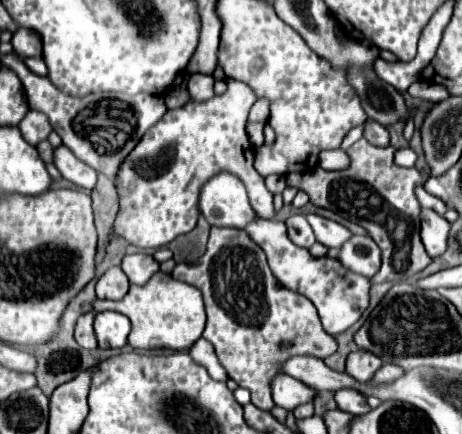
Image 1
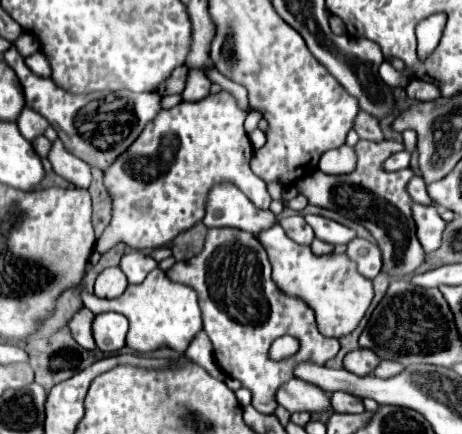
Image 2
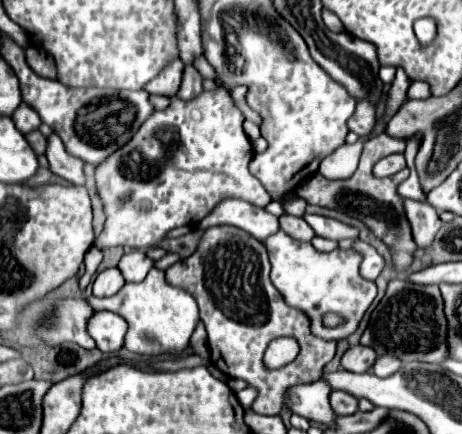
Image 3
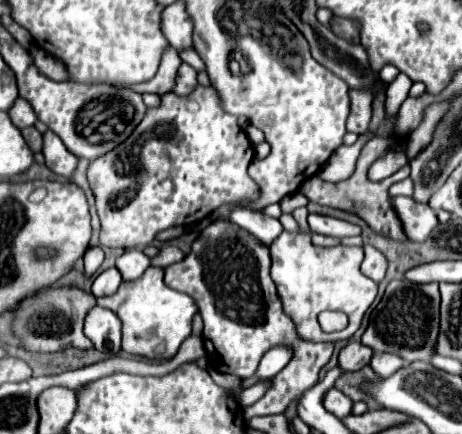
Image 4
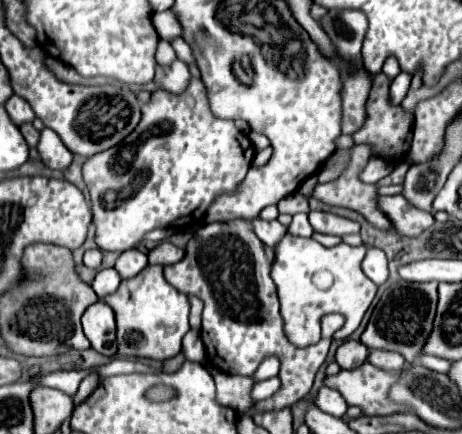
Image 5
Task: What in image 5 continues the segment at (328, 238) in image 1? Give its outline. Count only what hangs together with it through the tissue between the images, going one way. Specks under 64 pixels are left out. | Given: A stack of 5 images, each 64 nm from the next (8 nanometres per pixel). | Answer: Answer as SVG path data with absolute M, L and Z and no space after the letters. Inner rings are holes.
M310 212L310 224L314 232L320 234L334 234L334 236L346 236L346 234L358 234L360 224L334 216L330 212Z

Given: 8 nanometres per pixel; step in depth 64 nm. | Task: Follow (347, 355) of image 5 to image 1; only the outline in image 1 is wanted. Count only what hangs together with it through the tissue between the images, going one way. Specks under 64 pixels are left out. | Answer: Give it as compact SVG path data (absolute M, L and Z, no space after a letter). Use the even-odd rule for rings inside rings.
M364 350L352 352L346 360L346 372L358 382L372 380L372 376L380 366L382 366L382 360L378 360L372 352L364 352Z

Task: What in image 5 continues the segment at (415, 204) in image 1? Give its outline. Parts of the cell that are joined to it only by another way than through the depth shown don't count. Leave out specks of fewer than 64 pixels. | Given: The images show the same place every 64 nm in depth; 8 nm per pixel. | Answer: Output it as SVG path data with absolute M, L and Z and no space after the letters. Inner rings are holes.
M358 144L358 146L354 146L354 150L352 150L352 160L350 160L350 166L346 168L344 176L340 176L340 178L334 180L334 182L316 184L314 190L312 190L312 198L320 200L320 202L324 202L324 204L330 204L330 206L342 206L342 208L356 210L356 212L360 212L372 226L390 232L390 230L394 230L394 226L392 226L390 218L388 218L388 216L380 210L380 206L378 206L378 188L382 188L382 186L386 186L386 184L400 184L400 182L404 182L410 165L397 165L397 167L394 168L394 172L392 172L390 176L386 176L384 180L380 180L378 184L364 184L364 182L360 180L360 172L364 170L364 166L368 164L368 160L370 160L372 156L374 156L374 152L372 152L372 146L370 146L370 144Z

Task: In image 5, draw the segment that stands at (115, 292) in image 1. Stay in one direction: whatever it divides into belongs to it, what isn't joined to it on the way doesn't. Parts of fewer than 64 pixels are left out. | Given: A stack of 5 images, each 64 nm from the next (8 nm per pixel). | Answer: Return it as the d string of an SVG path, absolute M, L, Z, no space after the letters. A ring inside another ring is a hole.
M106 268L106 270L100 270L92 282L92 290L96 292L98 298L104 298L112 292L116 292L118 284L120 284L120 274L114 270L114 268Z

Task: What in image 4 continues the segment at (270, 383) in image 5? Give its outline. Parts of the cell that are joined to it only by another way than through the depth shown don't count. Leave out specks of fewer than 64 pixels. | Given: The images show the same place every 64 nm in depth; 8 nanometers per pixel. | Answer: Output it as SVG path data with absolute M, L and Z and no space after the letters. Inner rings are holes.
M258 382L258 384L254 384L254 386L250 386L250 388L246 388L246 390L240 392L240 404L244 408L252 406L256 400L260 400L260 396L264 396L264 392L266 392L266 384Z

